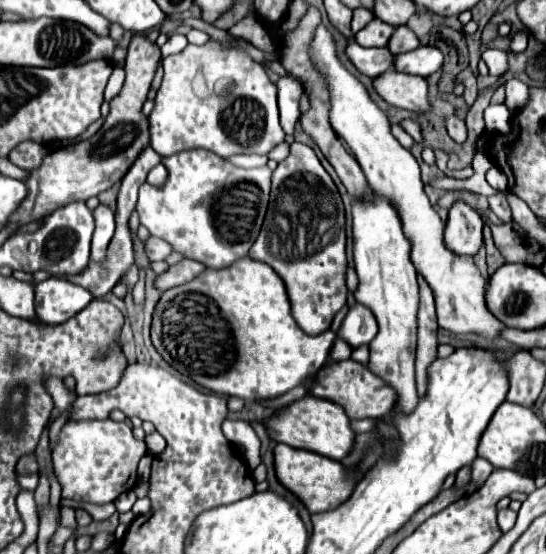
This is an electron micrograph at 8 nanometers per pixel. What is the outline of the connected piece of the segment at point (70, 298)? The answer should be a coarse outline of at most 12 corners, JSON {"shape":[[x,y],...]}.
{"shape":[[64,278],[34,286],[36,314],[62,324],[90,304],[90,292]]}

